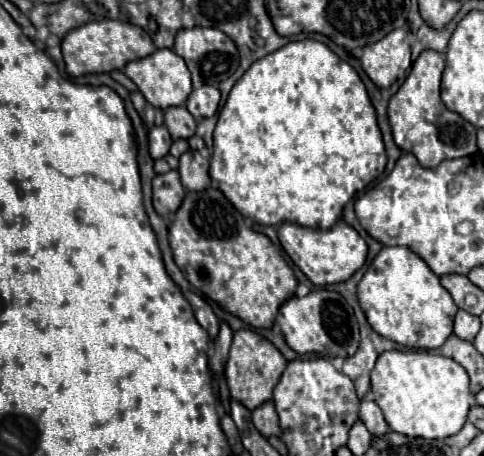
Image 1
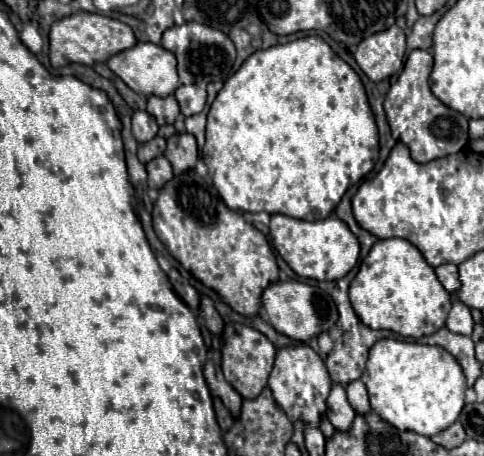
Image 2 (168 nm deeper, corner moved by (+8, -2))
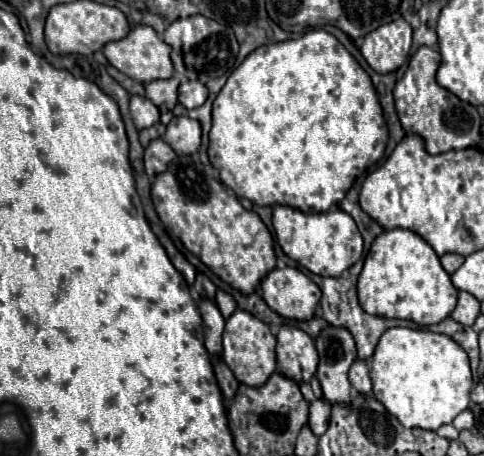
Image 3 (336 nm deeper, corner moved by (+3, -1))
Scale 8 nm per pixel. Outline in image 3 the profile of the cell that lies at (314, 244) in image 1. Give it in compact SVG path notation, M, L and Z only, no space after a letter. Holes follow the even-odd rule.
M275 205L273 229L285 255L321 277L339 277L343 271L355 265L363 255L361 233L353 217L343 209L335 209L327 213L303 213L287 205Z

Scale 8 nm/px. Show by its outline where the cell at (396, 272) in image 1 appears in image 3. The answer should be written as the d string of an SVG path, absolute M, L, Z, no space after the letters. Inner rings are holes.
M401 227L375 237L359 275L359 301L367 313L433 325L451 315L457 305L457 295L459 291L451 283L449 273L441 267L437 253L423 237Z

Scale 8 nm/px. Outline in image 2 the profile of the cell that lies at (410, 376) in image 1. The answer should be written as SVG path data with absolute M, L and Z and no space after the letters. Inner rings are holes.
M380 340L372 346L364 384L372 410L398 430L436 436L454 424L464 406L466 378L460 364L438 346L422 346L404 340Z

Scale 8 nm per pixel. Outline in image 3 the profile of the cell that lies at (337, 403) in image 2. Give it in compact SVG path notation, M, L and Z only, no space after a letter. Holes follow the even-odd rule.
M327 325L315 339L319 351L317 379L323 395L331 403L347 405L351 399L351 383L347 379L349 367L357 359L357 349L351 333L345 327Z

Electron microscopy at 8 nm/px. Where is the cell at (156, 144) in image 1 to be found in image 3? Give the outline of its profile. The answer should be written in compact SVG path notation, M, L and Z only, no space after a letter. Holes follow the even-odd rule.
M131 95L129 109L131 109L131 115L133 115L133 121L135 121L137 129L151 127L153 123L159 121L159 109L147 97Z

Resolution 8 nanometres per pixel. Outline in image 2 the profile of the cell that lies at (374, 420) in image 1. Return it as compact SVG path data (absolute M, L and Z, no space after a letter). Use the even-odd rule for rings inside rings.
M354 380L354 382L350 382L348 388L346 388L346 392L348 392L348 402L350 402L350 406L354 408L356 414L364 414L364 416L368 416L368 414L372 412L370 404L368 404L366 386L364 386L362 380Z

